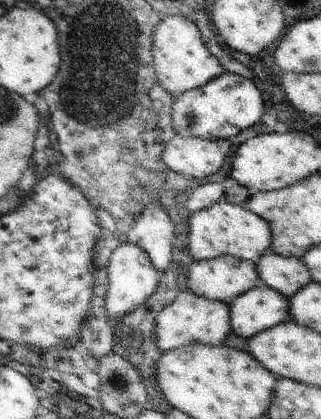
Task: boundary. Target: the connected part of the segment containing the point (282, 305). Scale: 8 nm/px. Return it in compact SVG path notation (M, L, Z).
M264 283L229 306L232 331L247 340L290 318L289 298Z

